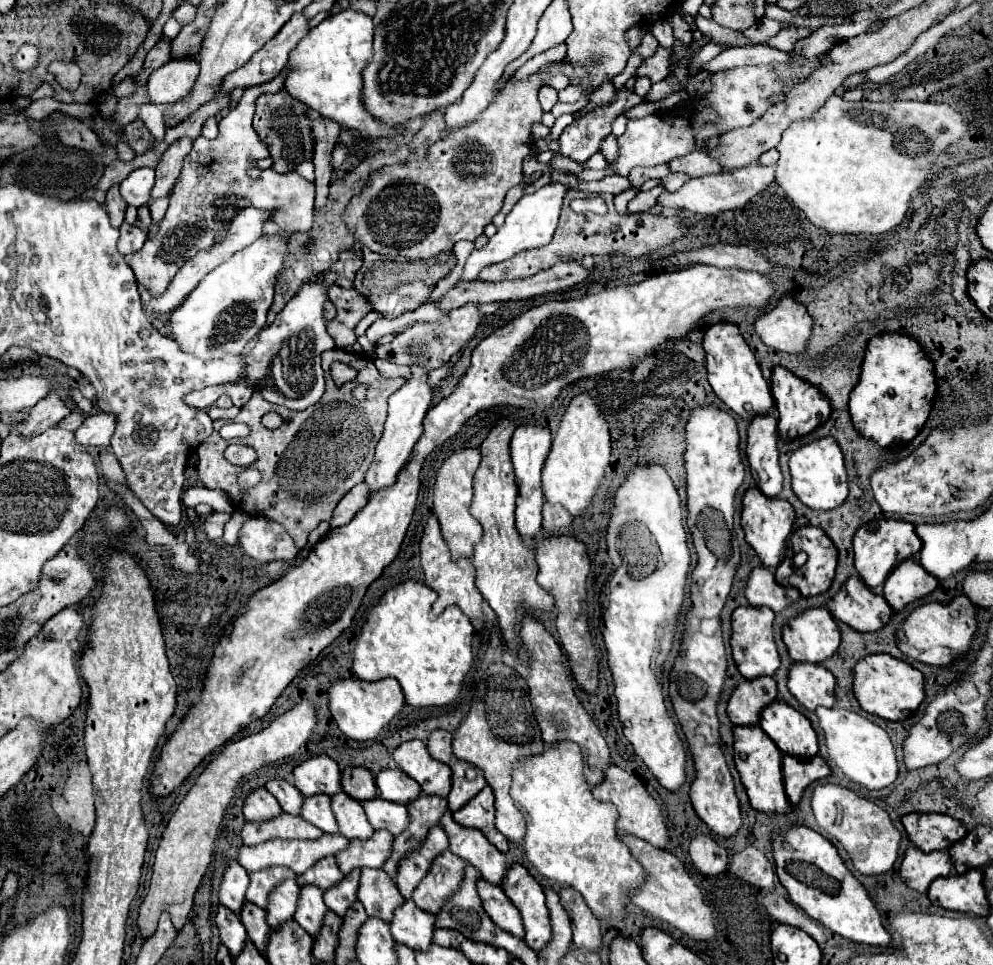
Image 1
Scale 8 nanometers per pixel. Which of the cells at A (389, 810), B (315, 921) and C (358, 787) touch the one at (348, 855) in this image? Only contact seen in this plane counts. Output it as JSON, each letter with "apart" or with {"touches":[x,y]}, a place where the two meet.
{"A":{"touches":[385,830]},"B":"apart","C":"apart"}

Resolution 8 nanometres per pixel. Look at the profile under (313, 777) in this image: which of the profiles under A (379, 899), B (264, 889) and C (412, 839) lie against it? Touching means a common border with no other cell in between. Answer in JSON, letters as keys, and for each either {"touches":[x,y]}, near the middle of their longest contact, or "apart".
{"A":"apart","B":"apart","C":"apart"}

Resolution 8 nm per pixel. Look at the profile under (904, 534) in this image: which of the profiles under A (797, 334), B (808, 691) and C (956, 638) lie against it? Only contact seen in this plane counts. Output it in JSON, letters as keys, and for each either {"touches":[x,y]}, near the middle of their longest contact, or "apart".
{"A":"apart","B":"apart","C":"apart"}

